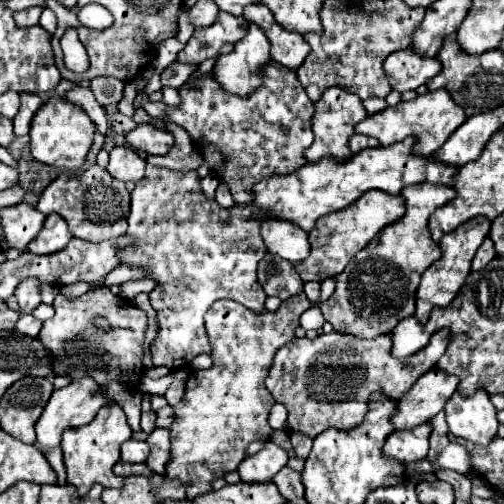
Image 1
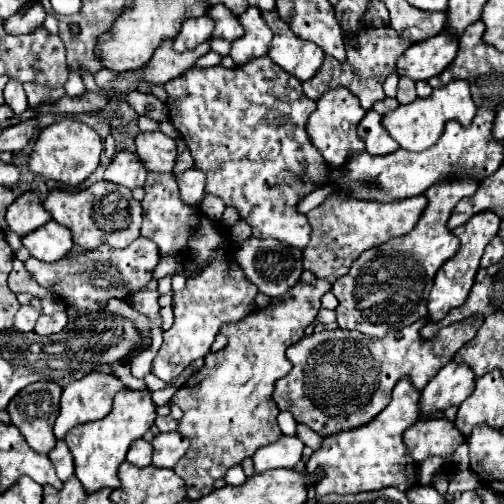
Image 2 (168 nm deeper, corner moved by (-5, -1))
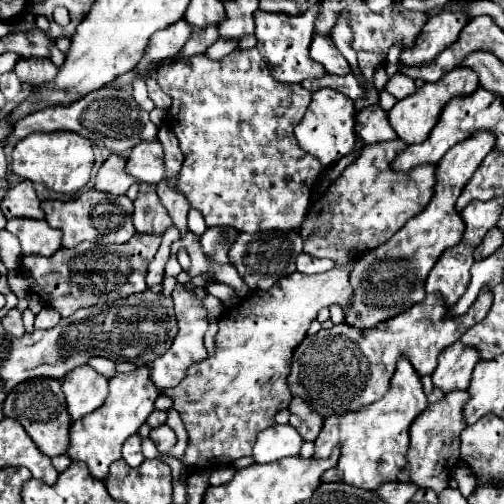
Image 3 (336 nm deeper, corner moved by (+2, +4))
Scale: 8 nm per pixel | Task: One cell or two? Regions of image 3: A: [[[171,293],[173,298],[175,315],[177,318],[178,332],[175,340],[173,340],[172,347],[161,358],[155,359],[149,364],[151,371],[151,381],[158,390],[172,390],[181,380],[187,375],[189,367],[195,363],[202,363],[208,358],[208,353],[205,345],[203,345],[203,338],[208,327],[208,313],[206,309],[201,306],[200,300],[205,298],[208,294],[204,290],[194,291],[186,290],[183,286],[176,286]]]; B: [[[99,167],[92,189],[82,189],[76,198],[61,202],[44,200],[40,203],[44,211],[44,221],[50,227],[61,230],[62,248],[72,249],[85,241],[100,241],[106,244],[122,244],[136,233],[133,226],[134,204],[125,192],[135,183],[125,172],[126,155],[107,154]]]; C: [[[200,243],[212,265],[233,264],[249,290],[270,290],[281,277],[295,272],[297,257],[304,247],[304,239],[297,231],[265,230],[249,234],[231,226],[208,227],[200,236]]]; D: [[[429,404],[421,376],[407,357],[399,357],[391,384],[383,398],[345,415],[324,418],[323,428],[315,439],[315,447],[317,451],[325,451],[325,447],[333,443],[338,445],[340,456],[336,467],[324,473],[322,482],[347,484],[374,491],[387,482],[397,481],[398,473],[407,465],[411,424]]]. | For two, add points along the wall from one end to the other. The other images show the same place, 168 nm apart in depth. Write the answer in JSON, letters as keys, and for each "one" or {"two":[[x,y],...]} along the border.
{"A":"one","B":{"two":[[93,189],[101,190],[104,193],[124,194]]},"C":{"two":[[240,232],[228,251],[231,263]]},"D":"one"}

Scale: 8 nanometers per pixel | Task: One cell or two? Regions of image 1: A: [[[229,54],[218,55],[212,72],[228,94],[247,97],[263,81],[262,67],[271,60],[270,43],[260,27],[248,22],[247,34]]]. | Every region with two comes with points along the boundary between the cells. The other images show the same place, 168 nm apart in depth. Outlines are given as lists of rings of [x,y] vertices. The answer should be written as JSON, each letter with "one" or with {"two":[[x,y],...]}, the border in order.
{"A":"one"}

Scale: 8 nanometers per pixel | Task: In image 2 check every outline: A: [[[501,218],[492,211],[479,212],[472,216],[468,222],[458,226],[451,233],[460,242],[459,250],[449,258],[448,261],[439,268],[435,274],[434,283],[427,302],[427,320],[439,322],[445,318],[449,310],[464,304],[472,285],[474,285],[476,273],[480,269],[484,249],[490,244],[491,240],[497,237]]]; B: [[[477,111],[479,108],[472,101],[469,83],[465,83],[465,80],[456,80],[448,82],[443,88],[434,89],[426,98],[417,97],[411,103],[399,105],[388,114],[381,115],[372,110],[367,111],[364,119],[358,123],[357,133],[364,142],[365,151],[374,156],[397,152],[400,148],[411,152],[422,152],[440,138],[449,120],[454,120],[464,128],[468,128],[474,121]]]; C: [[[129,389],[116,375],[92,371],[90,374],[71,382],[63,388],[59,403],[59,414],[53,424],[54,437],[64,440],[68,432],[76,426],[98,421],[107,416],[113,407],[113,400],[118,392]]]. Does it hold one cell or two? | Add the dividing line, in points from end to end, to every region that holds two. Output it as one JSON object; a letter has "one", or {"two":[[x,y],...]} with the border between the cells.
{"A":"one","B":{"two":[[381,115],[381,125],[400,147]]},"C":"one"}

